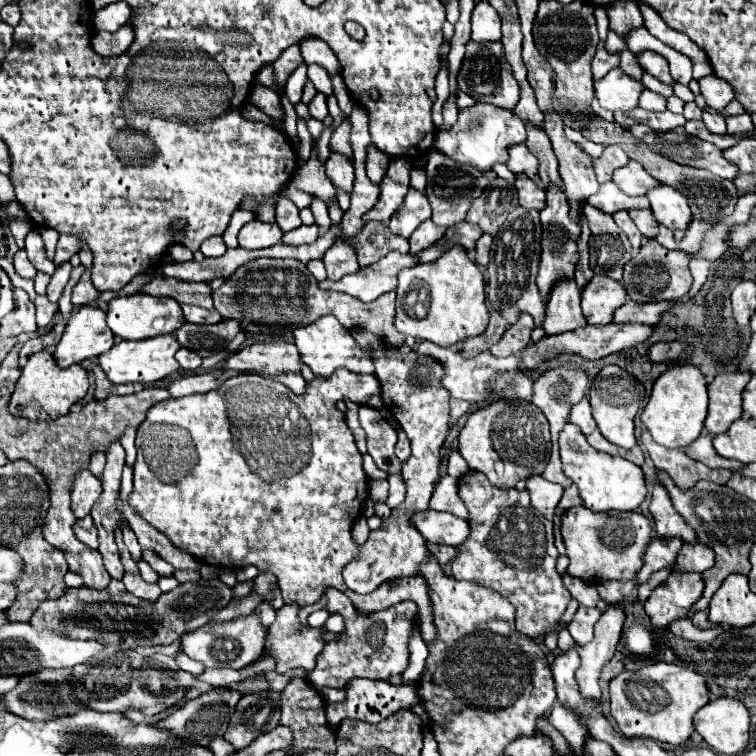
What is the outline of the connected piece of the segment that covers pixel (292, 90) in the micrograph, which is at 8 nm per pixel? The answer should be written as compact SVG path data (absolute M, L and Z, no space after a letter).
M306 63L300 65L300 67L290 75L286 87L284 87L284 93L286 93L286 97L288 97L292 103L298 103L301 100L304 83L308 81L307 69L308 66Z

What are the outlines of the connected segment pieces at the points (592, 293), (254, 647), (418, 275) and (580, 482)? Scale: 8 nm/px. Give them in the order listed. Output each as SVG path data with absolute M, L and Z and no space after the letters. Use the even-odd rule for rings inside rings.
M596 275L592 277L592 281L588 281L588 287L582 289L580 307L586 317L586 323L606 325L612 321L614 309L624 305L626 299L628 295L618 281Z
M252 613L248 617L238 617L236 621L224 621L224 625L206 623L202 627L198 627L196 631L184 633L182 651L188 657L200 661L204 667L210 667L210 669L222 669L222 667L242 669L242 667L254 663L262 655L264 639L266 639L266 627L262 625L260 617L256 613Z
M456 245L440 255L438 261L432 263L418 263L414 267L402 269L398 273L398 289L396 289L396 329L404 335L422 337L436 345L448 347L458 341L464 341L472 335L478 335L488 325L488 307L486 307L486 293L484 293L484 275L480 267L468 257L466 249Z
M568 423L560 433L560 457L564 465L564 473L578 485L584 507L592 511L634 511L646 499L646 485L642 469L622 457L612 457L608 453L596 451L588 445L582 431Z

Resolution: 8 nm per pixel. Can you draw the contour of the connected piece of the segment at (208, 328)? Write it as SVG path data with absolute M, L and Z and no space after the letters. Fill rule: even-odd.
M222 319L216 325L192 325L184 323L180 329L176 329L176 339L182 347L192 349L200 357L208 357L216 351L222 351L228 347L228 343L242 331L244 327L240 321Z

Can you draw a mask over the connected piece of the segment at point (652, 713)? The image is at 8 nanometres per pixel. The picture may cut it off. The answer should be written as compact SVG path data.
M654 663L638 671L622 671L610 681L612 717L626 737L648 737L680 745L694 733L694 713L710 701L704 677L674 663Z

